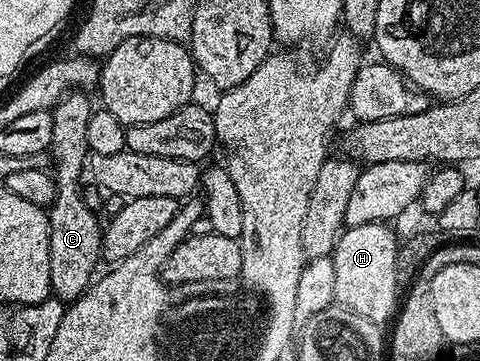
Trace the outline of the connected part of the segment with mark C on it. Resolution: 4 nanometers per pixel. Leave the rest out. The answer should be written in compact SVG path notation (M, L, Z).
M70 92L51 109L53 132L50 170L56 179L56 195L54 204L46 210L50 240L50 284L52 294L65 304L75 302L92 285L97 273L96 265L102 262L104 245L102 222L96 219L95 212L88 207L80 191L80 177L85 177L86 163L90 157L86 128L90 125L94 103L88 97L84 92Z

